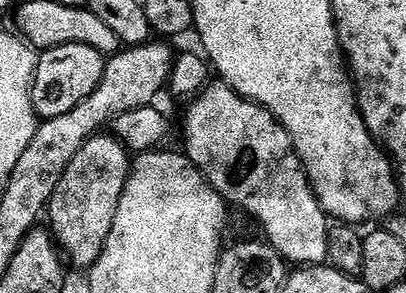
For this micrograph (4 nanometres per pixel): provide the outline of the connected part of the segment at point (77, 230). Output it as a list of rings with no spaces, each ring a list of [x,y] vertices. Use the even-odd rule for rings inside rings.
[[[103,136],[92,137],[82,151],[74,155],[70,167],[66,167],[66,175],[62,175],[58,187],[54,187],[54,195],[46,210],[47,224],[61,254],[83,271],[91,270],[106,247],[106,239],[110,239],[114,215],[118,215],[118,203],[130,172],[130,154],[120,138]]]

